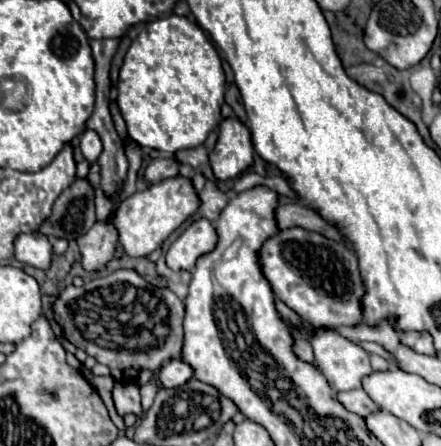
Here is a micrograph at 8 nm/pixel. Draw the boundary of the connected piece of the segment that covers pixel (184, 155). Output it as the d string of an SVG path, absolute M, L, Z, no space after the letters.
M206 144L198 146L198 148L190 148L190 150L180 150L174 154L174 158L180 162L180 164L190 164L192 168L198 168L200 164L208 162L208 154L210 154L210 148Z

